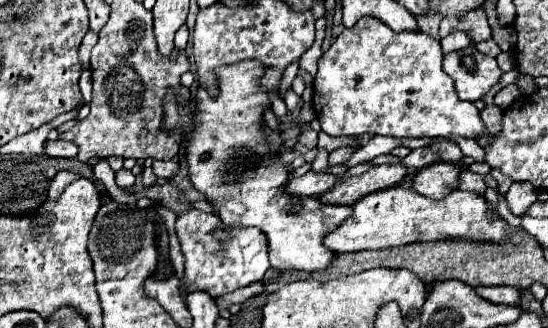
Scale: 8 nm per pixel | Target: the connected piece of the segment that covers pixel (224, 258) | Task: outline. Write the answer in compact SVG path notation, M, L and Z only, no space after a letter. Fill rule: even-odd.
M191 209L177 217L177 231L181 241L181 251L185 255L185 291L205 291L213 299L235 291L239 287L247 287L255 281L261 281L265 271L269 269L269 253L267 239L259 229L253 227L227 227L217 215ZM223 229L229 233L229 241L219 241L213 231Z

